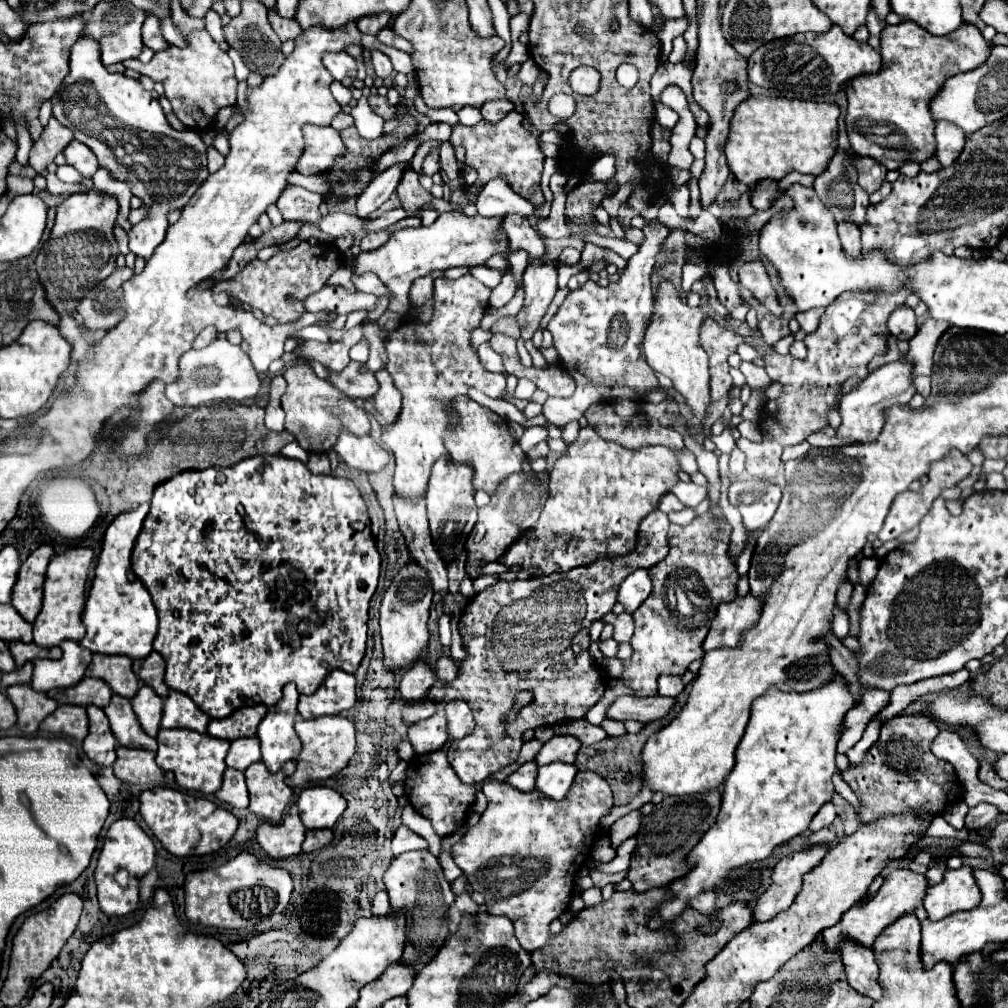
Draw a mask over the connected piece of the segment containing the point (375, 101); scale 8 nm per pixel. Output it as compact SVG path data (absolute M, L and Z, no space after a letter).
M372 94L368 98L368 104L372 108L372 112L376 112L378 116L382 116L384 120L392 120L396 116L396 106L390 106L388 104L388 98L386 96L378 96L378 94Z

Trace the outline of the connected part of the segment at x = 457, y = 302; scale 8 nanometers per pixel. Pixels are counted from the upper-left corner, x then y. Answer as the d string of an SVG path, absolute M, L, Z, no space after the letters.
M462 276L458 280L445 277L434 280L434 302L430 322L414 322L418 318L406 316L398 330L388 332L386 352L390 372L396 388L402 392L402 412L394 424L382 432L382 442L390 446L396 458L394 488L400 496L418 500L428 486L428 476L432 464L448 456L444 448L444 430L448 430L456 416L444 406L458 394L466 394L468 388L476 388L493 399L504 398L506 376L488 372L472 348L470 332L480 326L480 320L488 308L490 288L472 276Z

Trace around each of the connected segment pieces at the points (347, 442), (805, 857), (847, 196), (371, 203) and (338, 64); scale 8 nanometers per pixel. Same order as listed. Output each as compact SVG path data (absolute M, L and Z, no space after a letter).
M340 430L334 450L348 466L362 472L380 472L390 460L388 452L370 434L356 436L350 430Z
M818 844L810 850L784 856L772 870L772 884L754 904L756 922L772 920L776 914L784 912L794 902L794 896L798 896L802 888L802 876L814 870L814 866L822 862L828 850L830 844Z
M838 148L828 168L816 176L814 190L822 202L830 202L838 222L854 220L864 222L868 208L868 194L858 186L858 174L852 164L854 152L850 148Z
M400 162L400 164L386 168L382 174L378 174L372 180L372 184L364 190L364 194L358 196L358 200L356 200L358 212L356 214L374 214L396 190L398 180L402 180L402 172L406 172L406 168L412 168L412 164Z
M336 52L336 54L328 54L322 58L322 64L326 64L326 70L334 76L334 80L344 80L348 70L356 68L356 62L352 56L348 56L346 52Z

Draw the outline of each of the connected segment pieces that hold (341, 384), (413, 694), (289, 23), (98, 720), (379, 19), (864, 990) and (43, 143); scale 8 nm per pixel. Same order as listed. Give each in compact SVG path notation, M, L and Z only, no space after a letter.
M350 362L342 372L328 370L328 382L352 400L370 400L378 392L378 380L366 364Z
M422 658L418 660L418 664L414 664L414 668L408 668L404 672L400 682L400 694L404 696L406 702L422 700L434 684L436 684L434 668L426 658Z
M270 10L270 24L272 24L272 28L274 28L274 32L278 34L278 38L282 40L282 42L286 42L286 40L296 40L296 36L302 32L302 28L296 24L296 20L284 20L284 18L280 18L278 14L276 14L276 10Z
M86 706L86 710L90 718L90 728L84 740L84 752L92 762L110 766L116 760L116 752L114 752L116 738L108 726L106 714L102 712L102 708L94 708L94 706Z
M382 12L382 14L374 14L374 16L364 16L362 20L356 22L356 26L362 34L376 36L382 28L388 26L388 20L390 20L390 12Z
M842 940L840 954L850 986L872 1000L880 1000L882 998L882 990L878 986L880 970L874 952L862 944L854 944L854 940Z
M52 116L48 126L44 128L40 140L36 140L34 148L30 150L28 164L36 172L44 172L46 166L56 158L56 154L60 154L72 140L74 140L74 132L70 132L70 128L66 128Z

